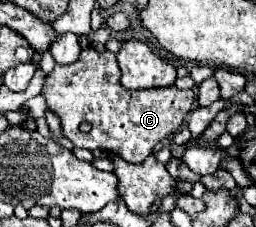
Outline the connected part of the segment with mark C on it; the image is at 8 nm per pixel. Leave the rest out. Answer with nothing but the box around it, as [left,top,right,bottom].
[41,47,195,163]

